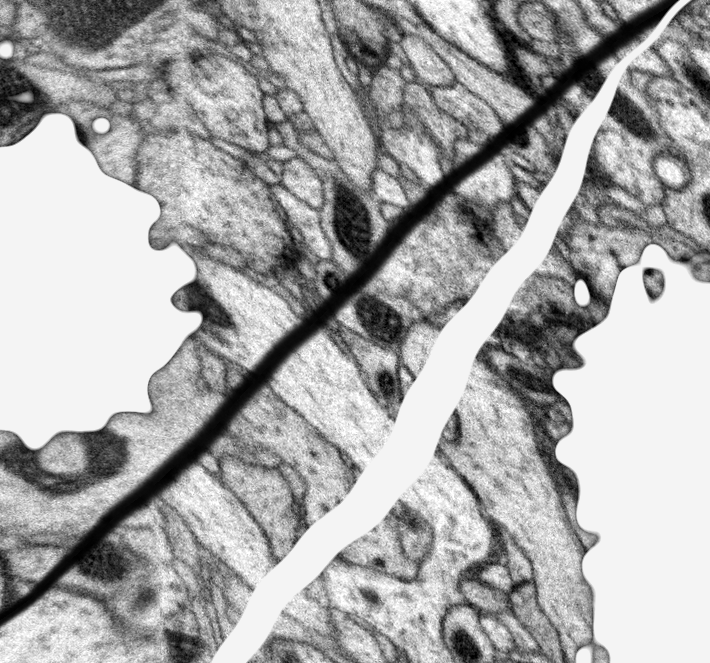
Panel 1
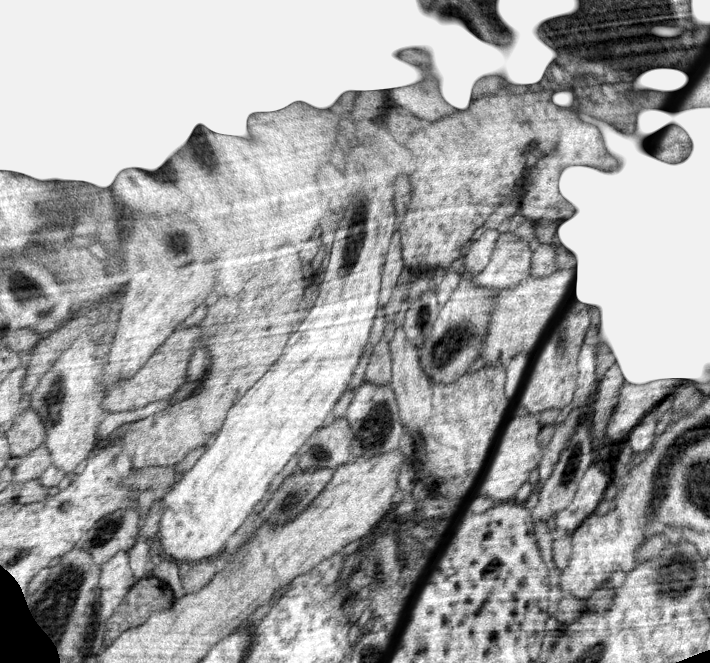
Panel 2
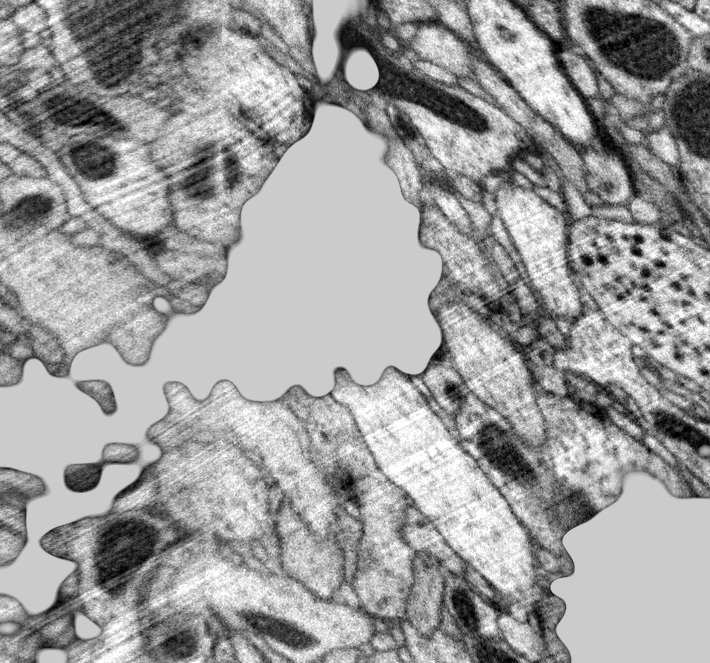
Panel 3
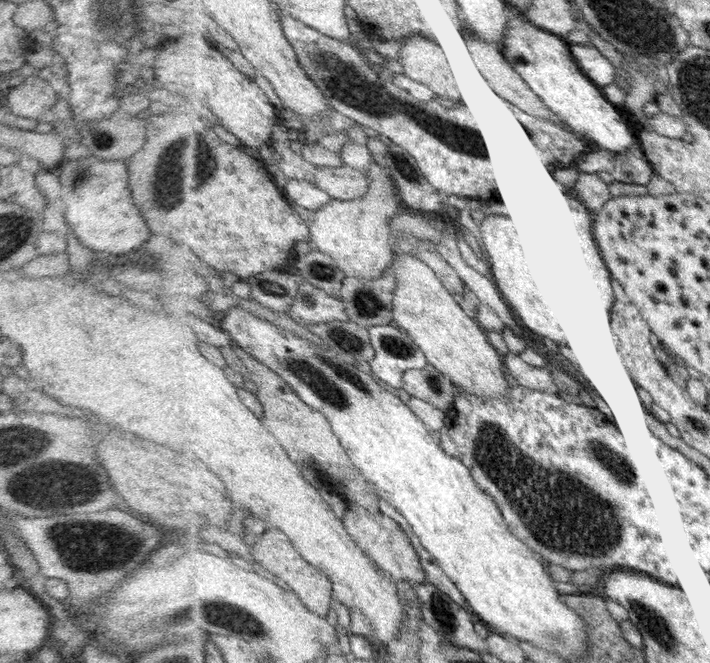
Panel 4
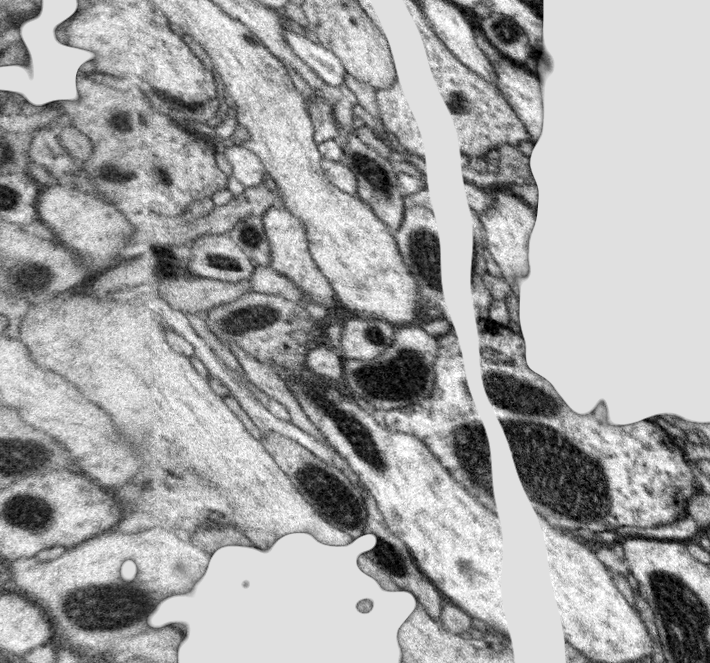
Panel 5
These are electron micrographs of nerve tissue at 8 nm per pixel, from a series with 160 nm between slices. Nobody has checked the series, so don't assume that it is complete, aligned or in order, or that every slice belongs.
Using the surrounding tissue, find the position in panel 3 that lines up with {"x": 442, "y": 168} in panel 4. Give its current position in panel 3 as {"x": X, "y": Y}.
{"x": 455, "y": 147}

